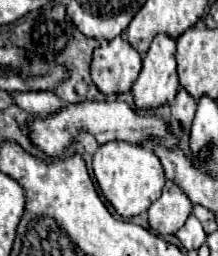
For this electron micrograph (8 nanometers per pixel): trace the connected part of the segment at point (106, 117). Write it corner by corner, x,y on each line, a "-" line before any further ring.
114,100
114,102
80,102
80,104
66,104
58,114
50,118
36,118
28,122
30,134
34,144
46,152
50,158
58,158
74,140
74,134
78,132
90,132
96,136
98,144
106,144
112,140
124,140
130,144
140,144
150,136
162,138
166,146
176,146
178,138
168,132
168,126
158,120
156,116
142,116
136,110
132,110
126,102

